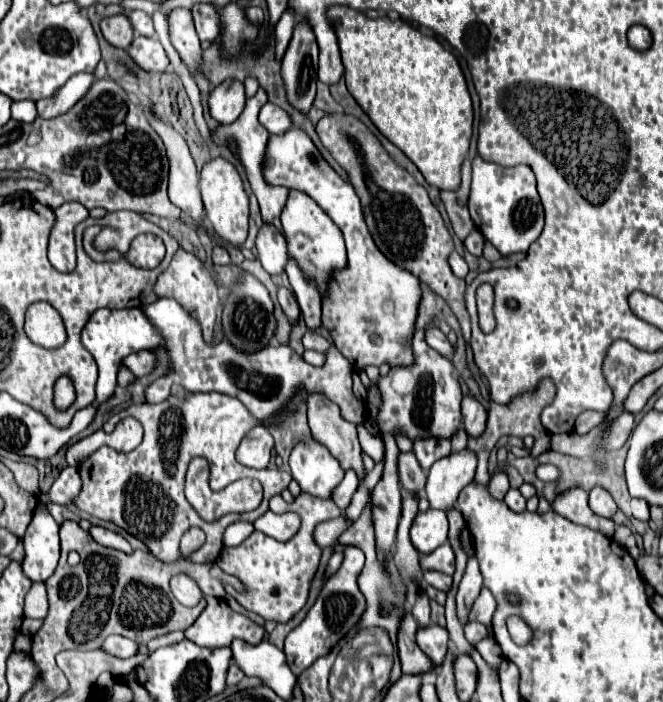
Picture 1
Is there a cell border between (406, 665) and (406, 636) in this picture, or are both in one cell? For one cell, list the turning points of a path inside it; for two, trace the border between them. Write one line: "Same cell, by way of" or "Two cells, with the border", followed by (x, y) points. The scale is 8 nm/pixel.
Same cell, by way of (403, 651)

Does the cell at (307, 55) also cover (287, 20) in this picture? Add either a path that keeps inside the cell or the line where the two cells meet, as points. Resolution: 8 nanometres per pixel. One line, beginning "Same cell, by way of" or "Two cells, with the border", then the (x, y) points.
Two cells, with the border (281, 59), (284, 56), (284, 51), (287, 49), (287, 46), (291, 41), (292, 33), (296, 21), (299, 19), (299, 16)

